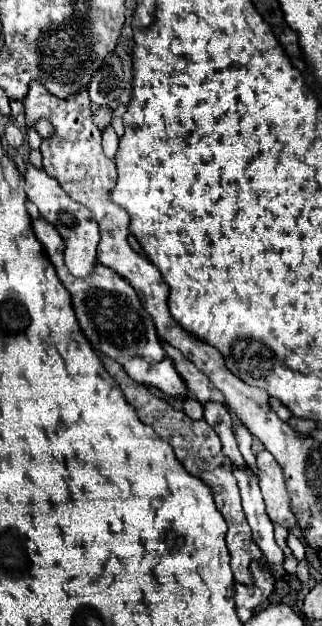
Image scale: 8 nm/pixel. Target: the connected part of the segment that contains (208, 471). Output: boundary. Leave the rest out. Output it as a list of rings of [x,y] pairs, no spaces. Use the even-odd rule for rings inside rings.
[[[100,353],[100,359],[106,367],[106,371],[110,373],[110,377],[120,385],[126,401],[136,409],[138,413],[138,419],[146,425],[150,425],[164,441],[168,441],[172,447],[174,447],[174,453],[176,457],[180,459],[180,463],[184,465],[184,469],[188,473],[192,473],[194,477],[202,479],[214,493],[216,497],[216,505],[218,505],[218,511],[224,515],[226,523],[228,523],[228,533],[226,533],[226,545],[228,545],[228,551],[232,555],[232,571],[234,571],[234,581],[236,583],[242,583],[242,585],[248,585],[252,587],[252,571],[250,571],[250,563],[252,561],[262,561],[262,551],[260,547],[254,545],[252,537],[250,537],[250,527],[248,527],[248,521],[246,521],[246,515],[242,511],[242,505],[240,505],[240,493],[238,493],[238,487],[236,487],[236,479],[232,475],[232,467],[230,467],[230,461],[228,457],[224,455],[222,451],[222,445],[220,445],[220,439],[216,435],[216,431],[204,421],[196,421],[196,419],[190,419],[188,415],[184,415],[184,411],[180,409],[174,409],[166,399],[160,399],[156,397],[146,385],[142,383],[136,383],[134,379],[130,379],[126,375],[126,371],[120,367],[120,363],[116,363],[114,359],[106,357]]]

